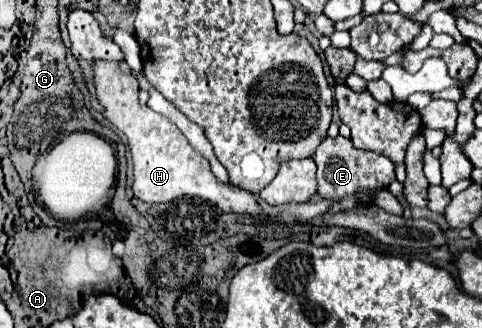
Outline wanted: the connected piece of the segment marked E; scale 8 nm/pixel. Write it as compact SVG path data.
M326 137L316 153L314 153L314 161L316 161L316 175L318 175L318 195L322 199L340 199L330 211L346 211L352 209L354 205L370 205L370 193L376 189L382 189L384 185L388 187L396 177L394 177L394 163L374 151L362 151L356 149L352 145L350 139L344 137L336 137L330 139Z

